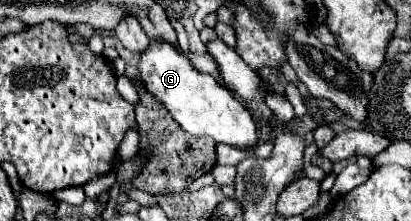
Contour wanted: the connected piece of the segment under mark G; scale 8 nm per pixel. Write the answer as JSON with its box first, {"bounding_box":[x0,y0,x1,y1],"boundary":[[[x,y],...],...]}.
{"bounding_box":[140,41,258,151],"boundary":[[[164,41],[150,43],[146,53],[142,53],[140,79],[144,81],[146,89],[166,105],[174,121],[178,121],[188,133],[208,135],[216,143],[226,143],[244,151],[256,147],[258,127],[254,123],[252,113],[244,109],[244,105],[226,87],[218,85],[216,79],[196,73],[190,61],[180,55],[174,45],[168,45]]]}

